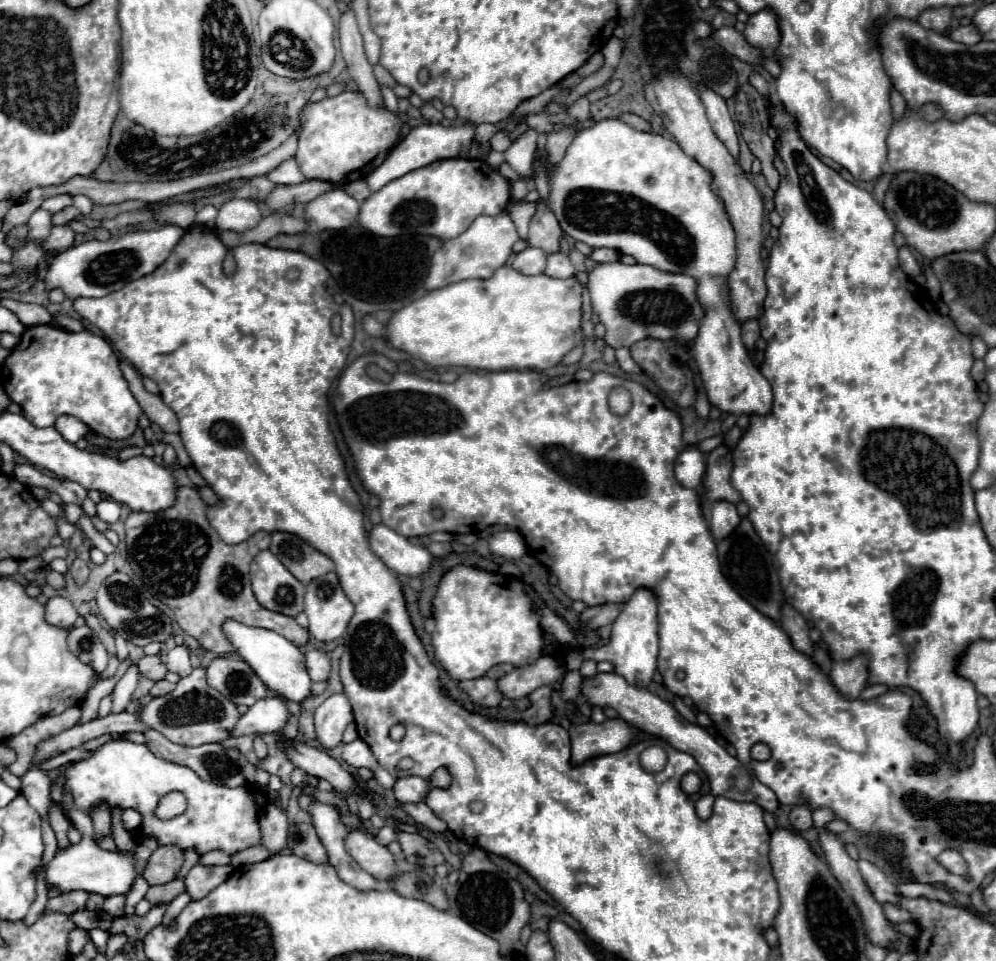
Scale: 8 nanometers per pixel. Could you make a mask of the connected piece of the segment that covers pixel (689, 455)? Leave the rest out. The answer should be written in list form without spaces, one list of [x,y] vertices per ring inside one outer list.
[[[691,446],[685,452],[681,452],[675,460],[675,478],[679,480],[681,486],[687,486],[691,490],[697,490],[703,484],[703,476],[705,476],[705,462],[703,462],[703,454]]]

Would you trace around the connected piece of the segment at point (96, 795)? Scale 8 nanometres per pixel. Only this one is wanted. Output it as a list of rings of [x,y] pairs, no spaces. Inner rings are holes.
[[[111,740],[91,758],[73,762],[67,770],[67,788],[73,790],[75,806],[89,812],[97,802],[105,800],[109,806],[133,808],[143,814],[141,832],[145,836],[157,836],[159,844],[175,844],[181,850],[195,848],[199,854],[211,850],[225,850],[237,854],[249,846],[261,844],[259,830],[259,802],[247,788],[229,788],[213,782],[203,782],[191,768],[171,764],[157,758],[147,744],[135,744],[129,740]],[[167,792],[183,792],[187,798],[187,810],[171,820],[159,820],[155,808]]]

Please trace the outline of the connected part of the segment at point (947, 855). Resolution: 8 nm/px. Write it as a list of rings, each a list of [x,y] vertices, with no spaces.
[[[945,850],[939,858],[937,858],[947,870],[965,870],[967,868],[967,862],[963,860],[963,856],[955,850]]]

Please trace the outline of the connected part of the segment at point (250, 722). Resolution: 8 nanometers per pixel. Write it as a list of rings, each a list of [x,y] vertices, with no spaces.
[[[269,696],[259,702],[255,702],[235,724],[235,730],[231,730],[231,738],[247,736],[247,734],[267,734],[275,732],[279,734],[289,718],[289,712],[281,698]]]

